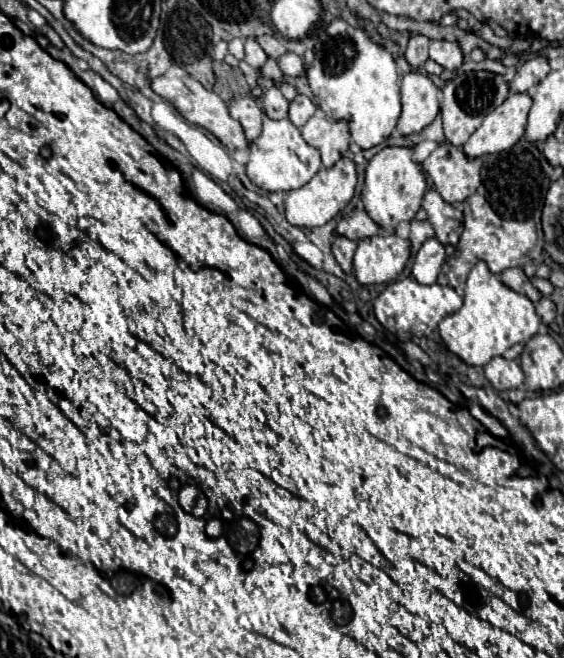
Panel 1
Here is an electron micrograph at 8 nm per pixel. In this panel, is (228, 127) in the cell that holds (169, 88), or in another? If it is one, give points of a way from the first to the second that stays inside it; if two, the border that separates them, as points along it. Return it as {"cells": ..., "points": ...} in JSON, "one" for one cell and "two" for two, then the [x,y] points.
{"cells":"one","points":[[218,121]]}

